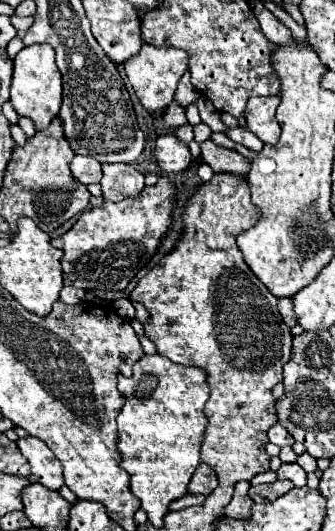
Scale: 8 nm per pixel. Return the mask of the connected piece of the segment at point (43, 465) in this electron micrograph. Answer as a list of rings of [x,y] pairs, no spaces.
[[[26,437],[18,441],[18,449],[28,459],[34,481],[38,481],[50,491],[60,491],[60,487],[64,485],[62,465],[54,457],[54,453],[44,445],[44,441],[38,441],[36,437]]]

